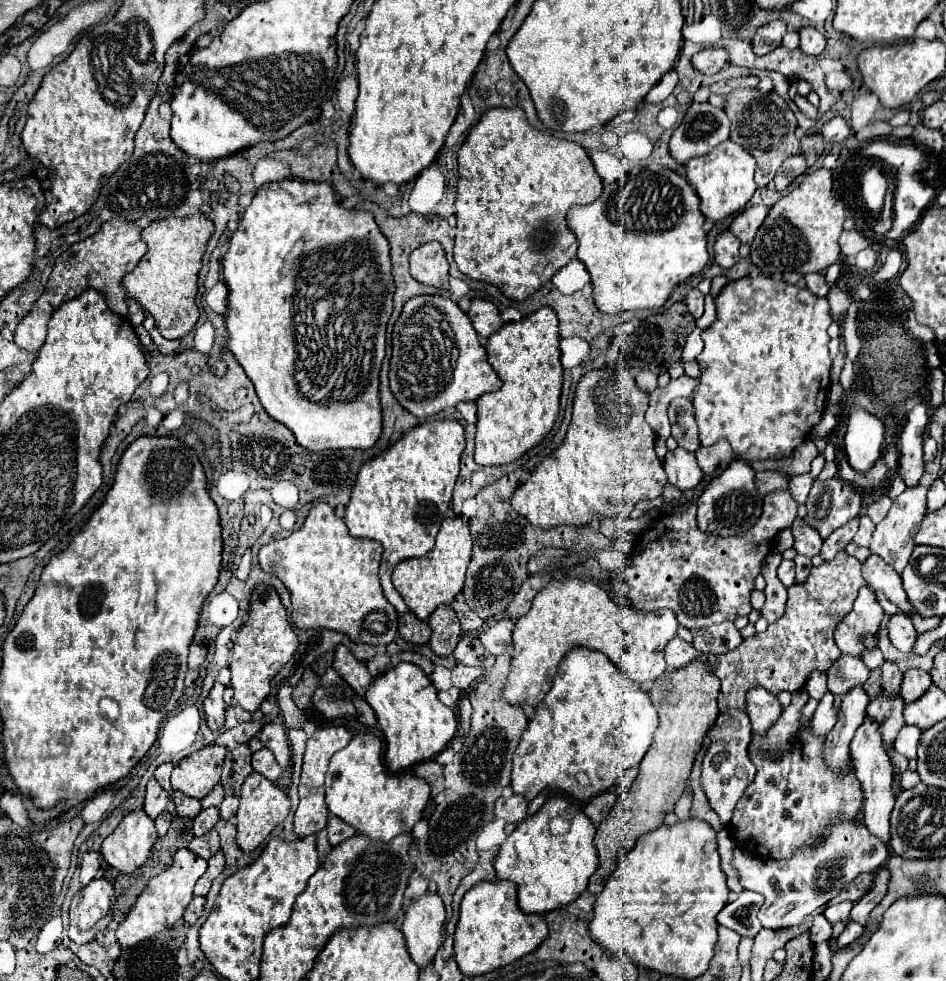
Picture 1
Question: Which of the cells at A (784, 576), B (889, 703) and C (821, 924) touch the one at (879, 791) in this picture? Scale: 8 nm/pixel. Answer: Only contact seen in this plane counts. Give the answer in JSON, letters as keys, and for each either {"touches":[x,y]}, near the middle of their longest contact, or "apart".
{"A":"apart","B":{"touches":[879,733]},"C":"apart"}

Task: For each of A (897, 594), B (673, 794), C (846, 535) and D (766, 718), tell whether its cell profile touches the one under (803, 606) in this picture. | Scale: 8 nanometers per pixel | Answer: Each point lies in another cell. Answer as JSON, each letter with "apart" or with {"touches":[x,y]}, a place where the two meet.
{"A":{"touches":[863,576]},"B":{"touches":[718,691]},"C":{"touches":[834,557]},"D":{"touches":[758,686]}}

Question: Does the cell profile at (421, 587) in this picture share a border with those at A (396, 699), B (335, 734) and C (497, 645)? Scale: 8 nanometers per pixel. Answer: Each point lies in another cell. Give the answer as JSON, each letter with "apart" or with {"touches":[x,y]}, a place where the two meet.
{"A":"apart","B":"apart","C":"apart"}

